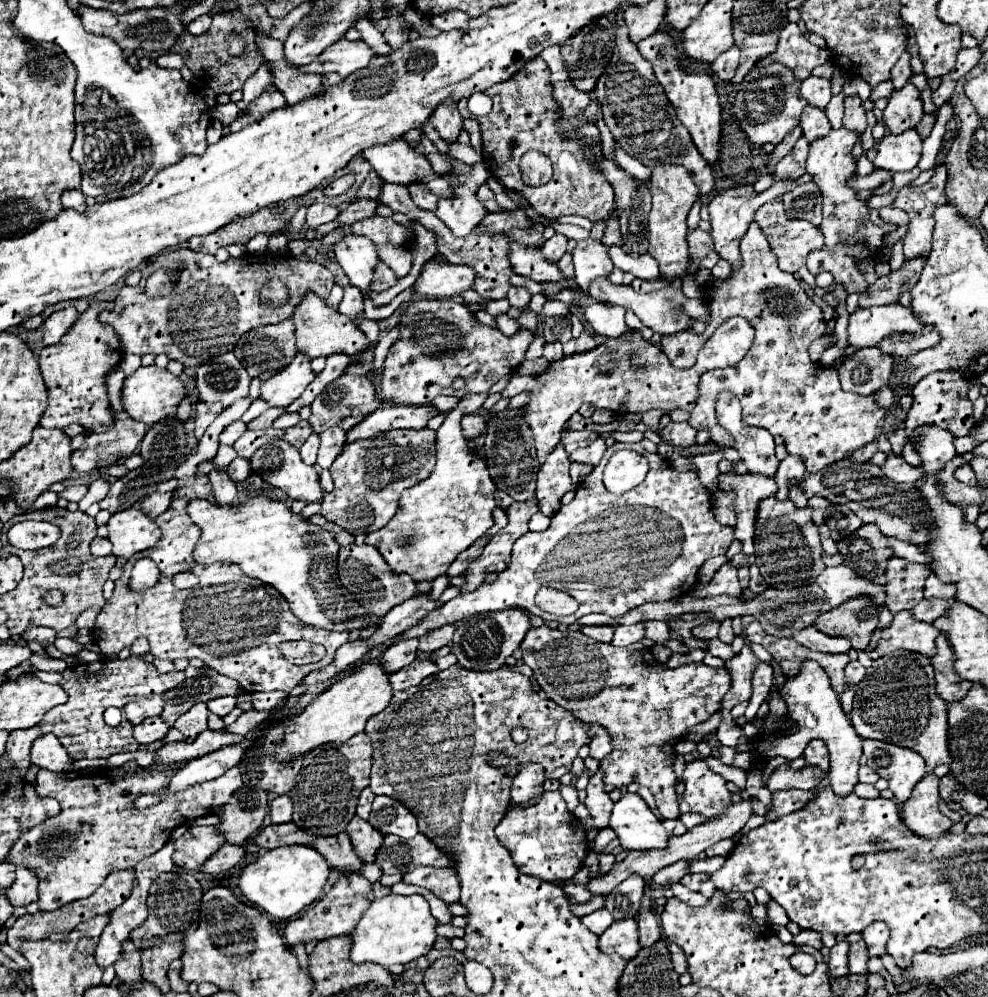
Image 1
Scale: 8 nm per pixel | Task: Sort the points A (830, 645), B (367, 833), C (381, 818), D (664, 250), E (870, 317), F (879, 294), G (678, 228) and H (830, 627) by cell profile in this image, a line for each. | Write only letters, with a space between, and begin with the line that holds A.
A
B
C
D G
E
F
H

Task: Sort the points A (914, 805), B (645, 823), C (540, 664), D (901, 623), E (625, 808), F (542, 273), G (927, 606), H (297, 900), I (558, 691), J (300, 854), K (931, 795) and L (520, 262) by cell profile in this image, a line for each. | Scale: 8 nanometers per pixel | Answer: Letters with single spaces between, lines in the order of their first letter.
A K
B E
C I
D
F L
G
H J

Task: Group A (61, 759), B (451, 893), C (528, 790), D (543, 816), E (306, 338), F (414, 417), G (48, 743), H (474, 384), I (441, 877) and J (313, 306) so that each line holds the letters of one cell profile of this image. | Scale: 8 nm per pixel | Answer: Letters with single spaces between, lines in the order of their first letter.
A G
B I
C
D
E J
F
H

